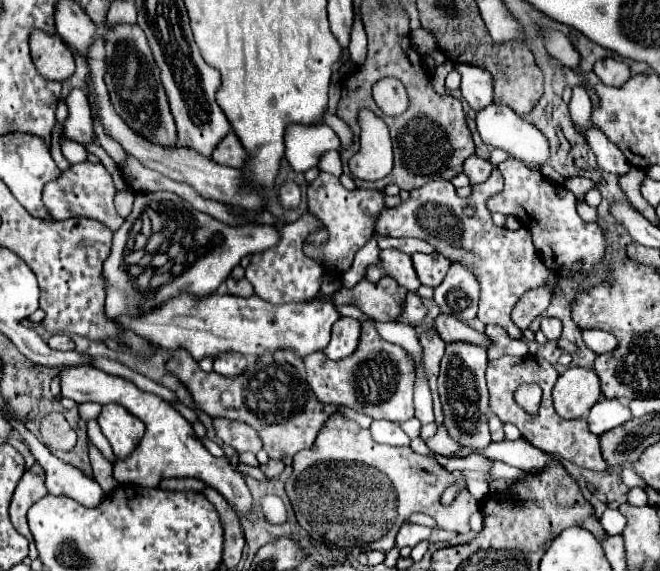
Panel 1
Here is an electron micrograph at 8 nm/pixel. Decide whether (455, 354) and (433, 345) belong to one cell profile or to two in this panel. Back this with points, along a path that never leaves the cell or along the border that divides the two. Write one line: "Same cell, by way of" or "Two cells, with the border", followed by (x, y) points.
Two cells, with the border (442, 425), (443, 409), (441, 406), (441, 401), (439, 400), (437, 380), (440, 374), (441, 360), (444, 356), (447, 344)

